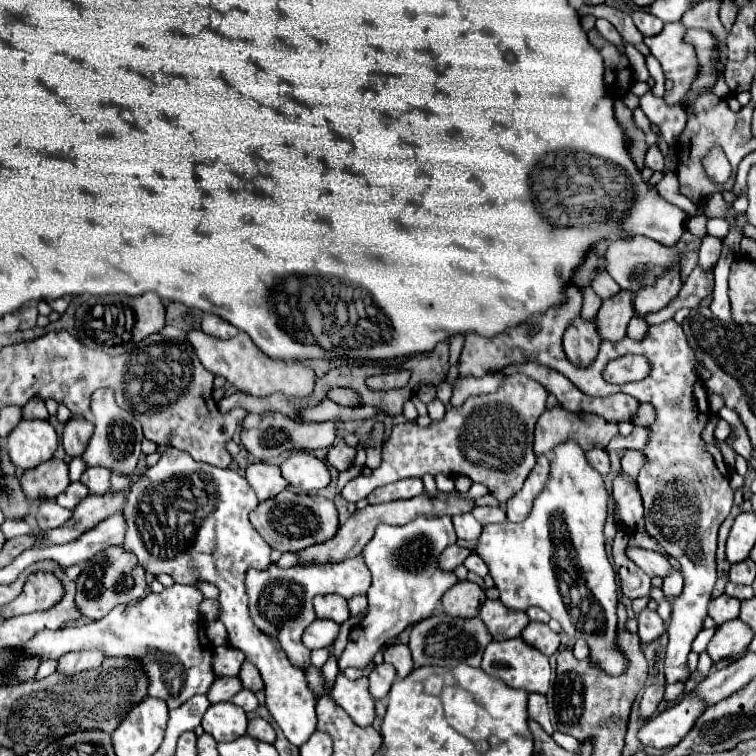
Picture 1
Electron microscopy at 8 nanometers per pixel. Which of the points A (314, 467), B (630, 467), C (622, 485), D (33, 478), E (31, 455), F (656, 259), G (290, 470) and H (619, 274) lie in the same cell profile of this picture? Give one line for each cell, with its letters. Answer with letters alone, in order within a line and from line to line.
A G
B
C
D
E
F H

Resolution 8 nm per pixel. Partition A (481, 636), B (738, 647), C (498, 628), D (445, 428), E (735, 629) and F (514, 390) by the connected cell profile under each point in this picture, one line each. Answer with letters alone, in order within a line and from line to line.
A
B E
C
D F

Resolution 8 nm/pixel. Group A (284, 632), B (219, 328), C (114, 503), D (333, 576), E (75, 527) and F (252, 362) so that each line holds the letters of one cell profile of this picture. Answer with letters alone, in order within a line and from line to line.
A D
B
C E
F

